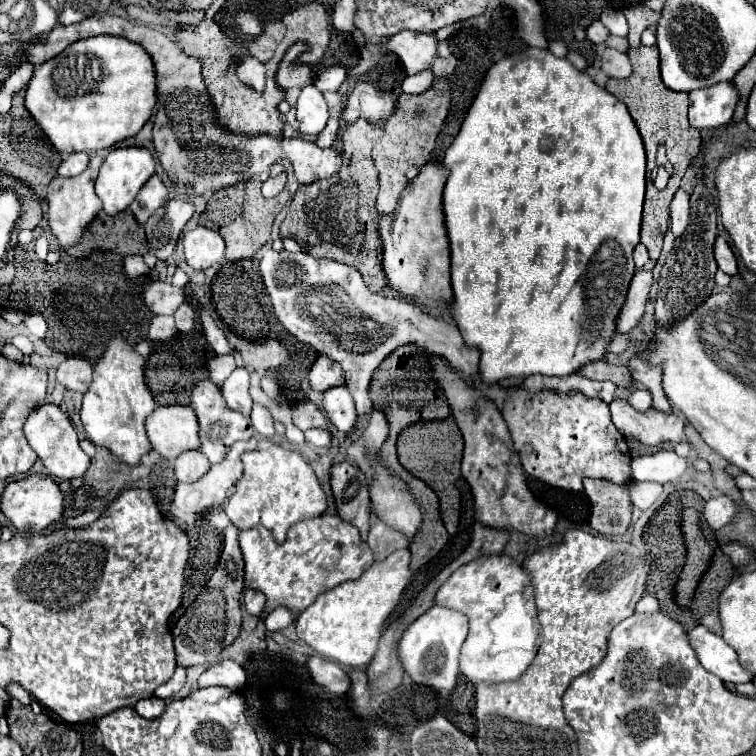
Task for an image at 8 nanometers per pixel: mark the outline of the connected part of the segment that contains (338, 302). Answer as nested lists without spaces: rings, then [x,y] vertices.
[[[264,252],[260,260],[262,280],[282,326],[302,344],[310,344],[346,370],[348,388],[354,396],[358,414],[372,410],[370,382],[380,362],[404,344],[420,344],[432,354],[440,354],[454,368],[472,376],[478,370],[478,350],[468,348],[454,324],[432,318],[414,304],[370,292],[362,274],[348,264],[314,258],[306,252]]]

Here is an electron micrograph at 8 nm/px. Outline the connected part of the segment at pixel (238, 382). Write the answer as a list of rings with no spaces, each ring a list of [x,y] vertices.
[[[236,368],[220,386],[224,400],[228,406],[236,412],[250,414],[252,410],[252,398],[248,394],[248,370],[246,368]]]

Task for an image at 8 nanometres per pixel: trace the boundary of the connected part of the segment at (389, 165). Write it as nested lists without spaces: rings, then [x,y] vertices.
[[[438,78],[438,80],[440,82],[430,90],[426,90],[424,94],[418,94],[418,96],[402,94],[398,98],[394,114],[384,124],[384,136],[372,150],[372,160],[380,172],[380,192],[376,200],[376,212],[382,216],[392,214],[402,190],[406,188],[408,180],[404,172],[412,166],[416,168],[424,166],[430,158],[436,136],[440,132],[440,126],[444,124],[444,118],[450,106],[450,90],[446,84],[446,78]]]

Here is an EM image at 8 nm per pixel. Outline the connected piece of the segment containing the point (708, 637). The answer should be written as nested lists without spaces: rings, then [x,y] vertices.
[[[700,624],[692,632],[688,632],[688,638],[700,664],[710,674],[718,676],[724,684],[734,686],[752,680],[752,674],[740,666],[736,652],[722,640],[722,636],[716,636]]]

